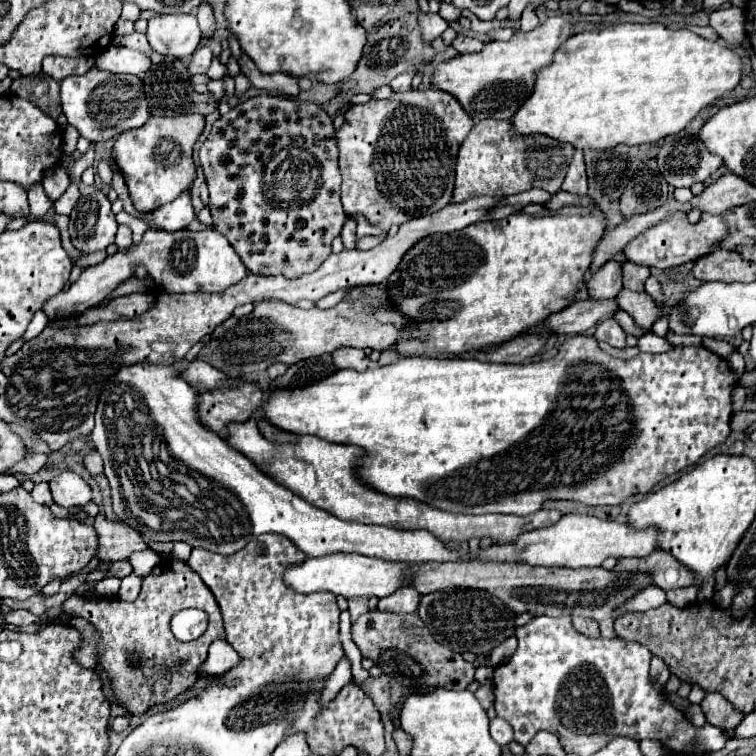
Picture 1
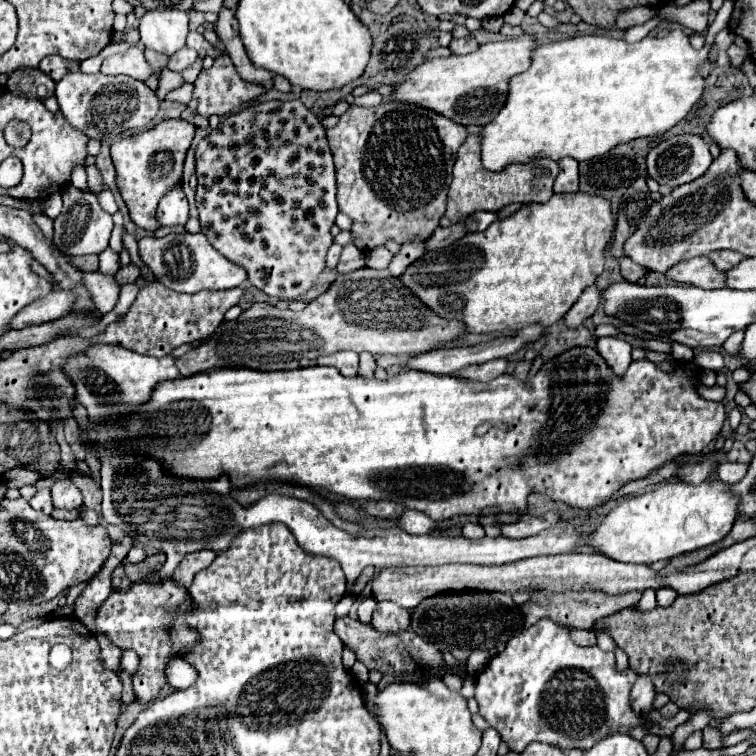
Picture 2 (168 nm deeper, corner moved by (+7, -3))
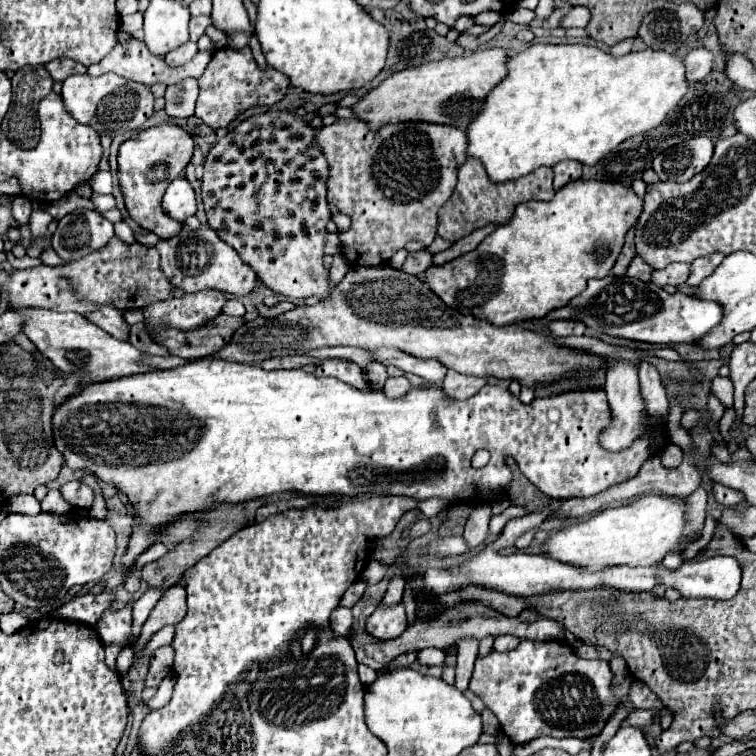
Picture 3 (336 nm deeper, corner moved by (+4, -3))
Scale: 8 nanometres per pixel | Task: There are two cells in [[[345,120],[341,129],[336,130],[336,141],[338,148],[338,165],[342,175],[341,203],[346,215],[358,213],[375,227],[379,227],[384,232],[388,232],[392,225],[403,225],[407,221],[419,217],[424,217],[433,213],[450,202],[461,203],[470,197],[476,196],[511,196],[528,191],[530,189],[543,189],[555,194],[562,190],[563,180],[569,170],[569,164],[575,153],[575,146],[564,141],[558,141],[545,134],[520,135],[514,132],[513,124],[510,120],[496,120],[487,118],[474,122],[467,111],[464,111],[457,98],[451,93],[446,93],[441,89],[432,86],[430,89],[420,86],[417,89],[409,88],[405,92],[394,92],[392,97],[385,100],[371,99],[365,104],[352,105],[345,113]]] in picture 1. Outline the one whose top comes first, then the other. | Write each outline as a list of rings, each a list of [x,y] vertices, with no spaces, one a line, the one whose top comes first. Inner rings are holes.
[[[420,86],[417,89],[409,88],[405,92],[394,92],[392,97],[385,100],[371,99],[371,101],[365,104],[352,105],[349,110],[345,113],[345,120],[341,129],[336,130],[336,141],[338,148],[338,165],[340,167],[340,173],[342,175],[341,185],[341,203],[346,215],[358,213],[365,217],[365,219],[375,227],[379,227],[384,232],[388,232],[392,225],[403,225],[407,221],[419,217],[424,217],[433,213],[443,206],[452,202],[452,196],[454,191],[454,179],[455,179],[455,168],[456,159],[459,152],[459,146],[470,133],[475,122],[472,120],[467,111],[464,111],[459,104],[457,98],[451,93],[446,93],[441,89],[432,86],[430,89]]]
[[[480,120],[459,146],[452,202],[476,196],[511,196],[534,188],[558,193],[575,150],[575,146],[545,134],[517,134],[510,120]]]

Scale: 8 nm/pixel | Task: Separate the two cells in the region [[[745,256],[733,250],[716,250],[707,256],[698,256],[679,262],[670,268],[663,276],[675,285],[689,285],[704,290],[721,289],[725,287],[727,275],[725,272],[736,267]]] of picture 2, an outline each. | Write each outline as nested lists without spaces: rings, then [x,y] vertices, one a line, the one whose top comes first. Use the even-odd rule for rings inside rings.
[[[716,250],[707,254],[707,258],[712,261],[712,265],[715,265],[716,269],[719,269],[719,272],[725,273],[730,268],[736,267],[736,264],[743,261],[745,256],[733,250]]]
[[[698,256],[679,262],[663,276],[672,284],[696,286],[704,290],[724,288],[727,280],[727,275],[719,272],[707,256]]]

